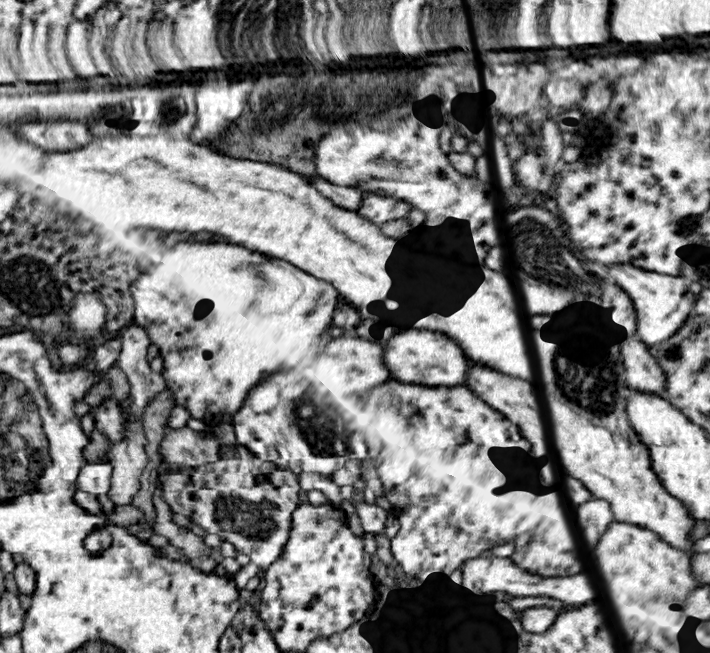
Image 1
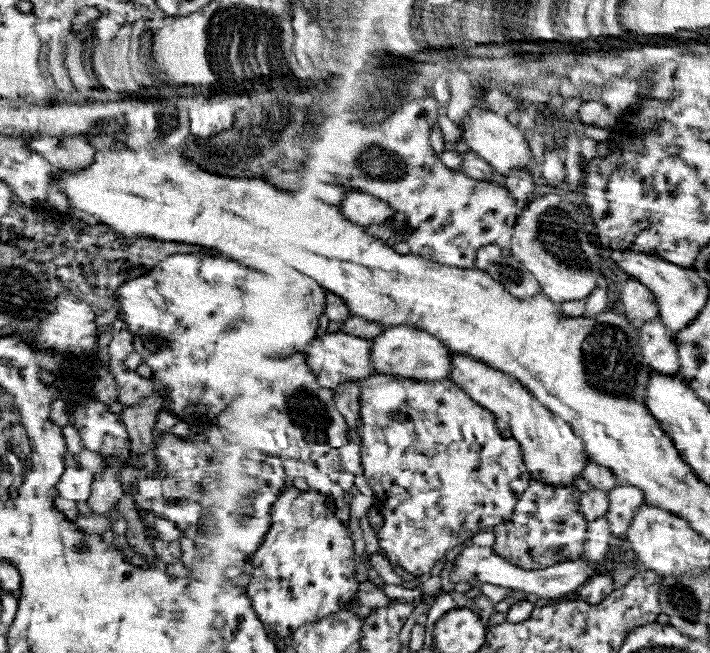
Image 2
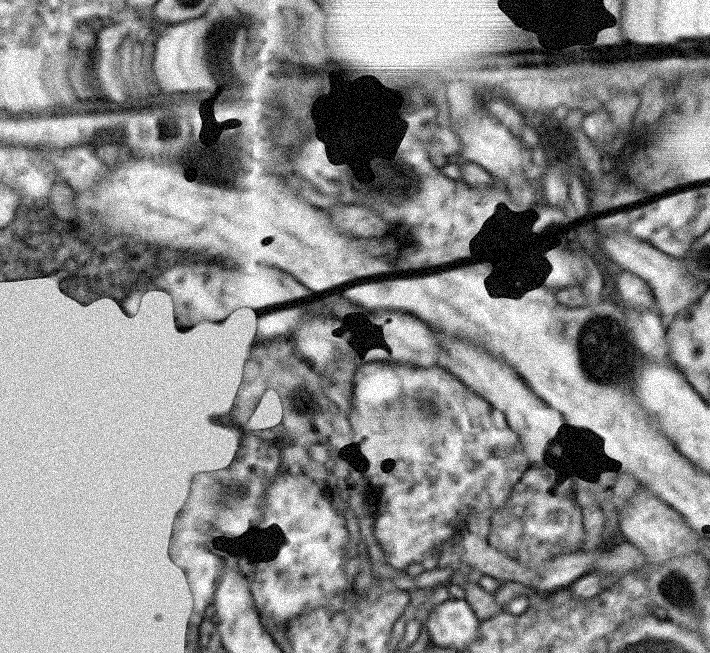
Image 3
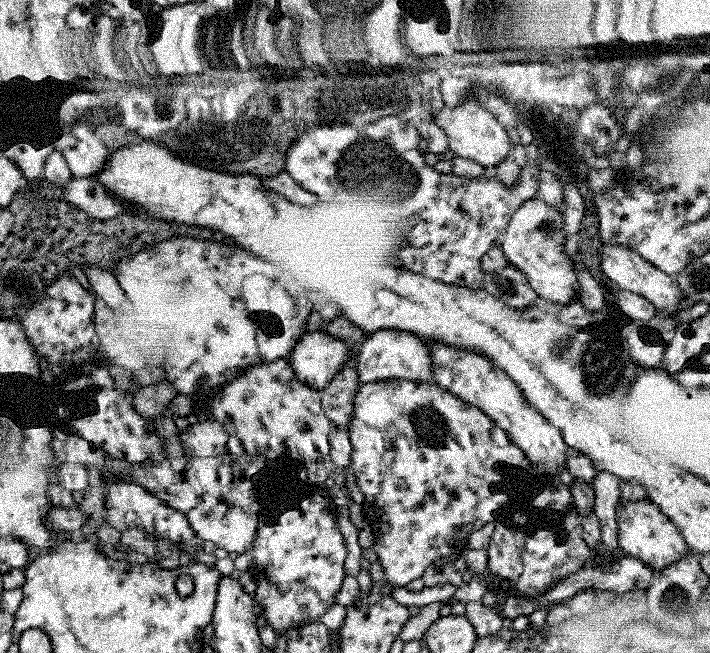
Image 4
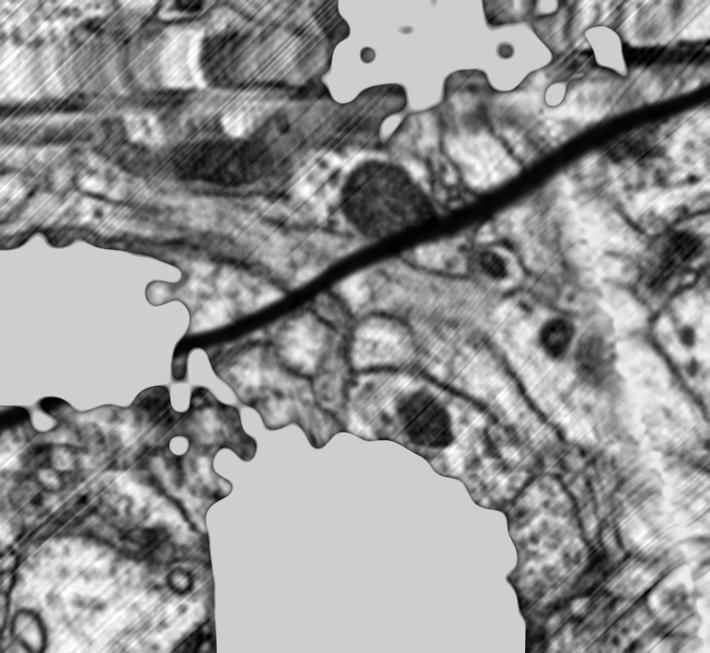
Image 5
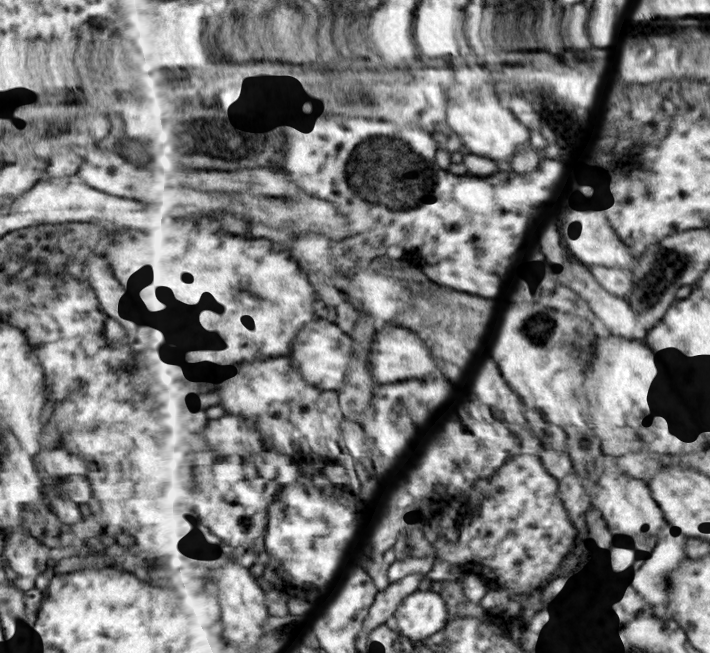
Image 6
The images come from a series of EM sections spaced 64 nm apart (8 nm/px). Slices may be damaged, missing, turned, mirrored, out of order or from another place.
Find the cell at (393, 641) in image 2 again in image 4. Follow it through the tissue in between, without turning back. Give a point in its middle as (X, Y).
(374, 621)

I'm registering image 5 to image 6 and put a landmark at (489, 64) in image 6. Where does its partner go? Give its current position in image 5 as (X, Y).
(479, 85)

